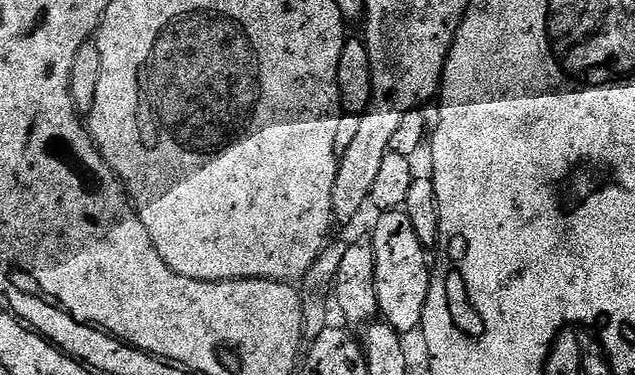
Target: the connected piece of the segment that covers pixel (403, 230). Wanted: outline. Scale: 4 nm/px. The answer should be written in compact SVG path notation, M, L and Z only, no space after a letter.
M390 209L382 212L373 229L371 240L375 251L375 291L377 292L377 312L396 333L408 335L409 332L420 330L423 319L423 307L427 303L429 275L431 272L430 258L425 258L427 246L415 235L415 227L411 227L411 219L401 209Z

